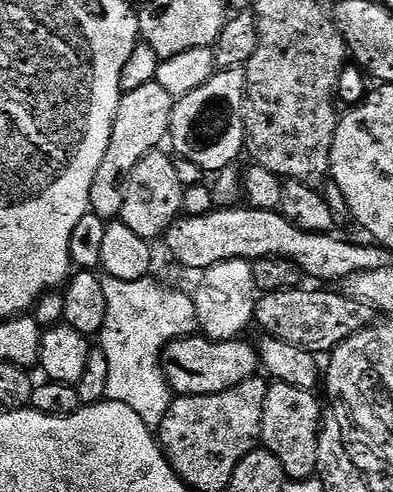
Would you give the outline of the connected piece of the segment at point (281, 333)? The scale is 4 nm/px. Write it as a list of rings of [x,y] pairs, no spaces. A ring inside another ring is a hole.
[[[297,289],[295,291],[269,291],[256,304],[255,322],[260,323],[261,332],[265,336],[272,336],[280,339],[291,346],[298,346],[302,350],[315,353],[331,353],[335,351],[336,346],[345,343],[350,337],[354,337],[360,331],[367,331],[373,326],[374,308],[370,305],[350,298],[349,295],[336,291],[304,291]]]

